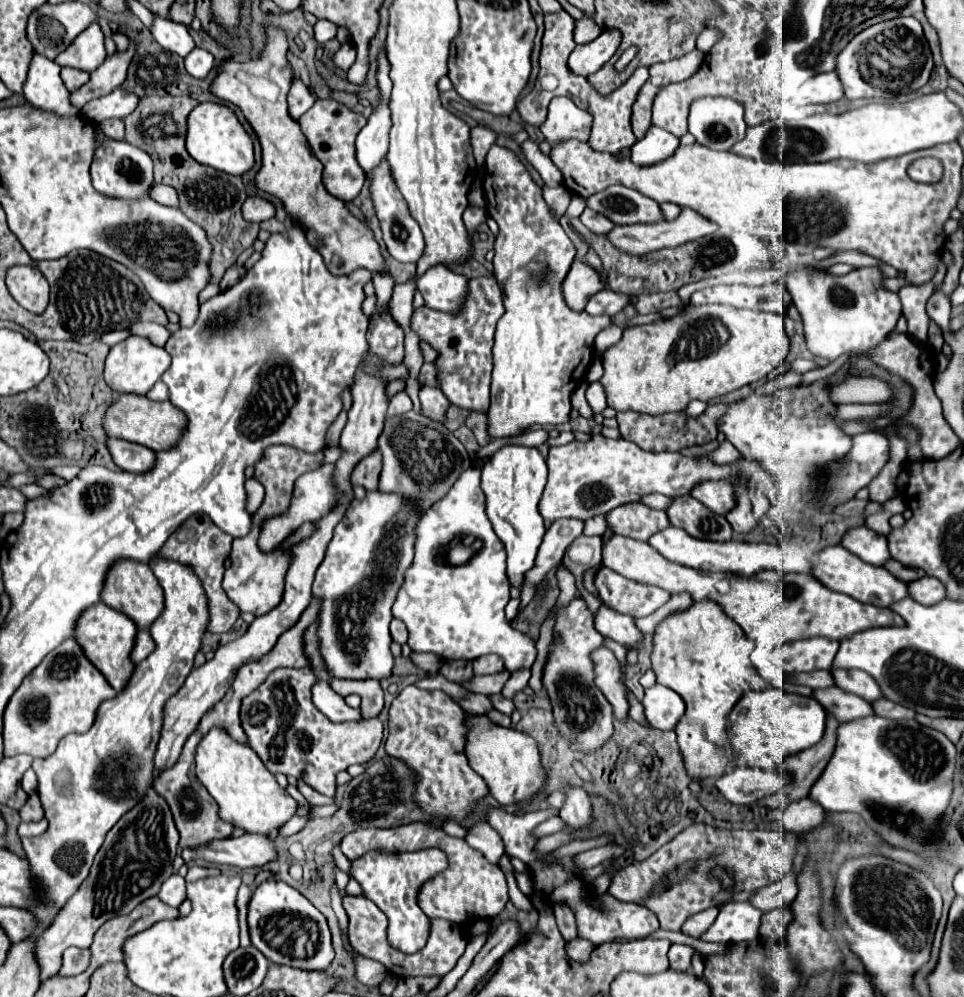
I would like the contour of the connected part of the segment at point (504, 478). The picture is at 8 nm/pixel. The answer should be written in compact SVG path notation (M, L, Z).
M505 445L501 447L481 471L481 487L487 497L487 515L497 537L507 551L507 575L513 587L521 587L525 573L533 567L537 549L545 535L543 517L537 509L547 481L545 457L537 447Z

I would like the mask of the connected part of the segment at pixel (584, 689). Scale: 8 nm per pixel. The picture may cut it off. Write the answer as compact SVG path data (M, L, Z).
M579 597L571 601L563 611L559 611L553 631L559 635L559 641L555 643L549 661L545 665L543 685L553 703L557 727L565 737L577 743L573 745L573 749L581 749L581 751L597 749L613 733L613 707L603 697L603 693L593 685L593 669L589 657L591 651L603 643L603 637L595 629L591 611L587 609L585 601Z

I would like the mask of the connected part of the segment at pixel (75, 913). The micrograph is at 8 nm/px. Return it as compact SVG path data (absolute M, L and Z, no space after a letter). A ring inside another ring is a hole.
M153 789L149 797L135 805L121 821L107 833L103 847L99 849L89 877L79 891L59 909L53 923L35 943L35 959L41 969L41 981L57 975L61 969L61 957L67 947L91 945L93 933L109 919L131 913L141 901L159 893L163 881L173 875L173 859L177 853L179 833L175 829L169 805Z

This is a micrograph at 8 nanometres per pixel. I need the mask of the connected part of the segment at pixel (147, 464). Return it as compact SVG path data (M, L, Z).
M109 439L109 451L113 455L113 461L123 471L129 471L129 473L145 473L155 465L155 451L145 449L143 445L137 445L137 443Z

